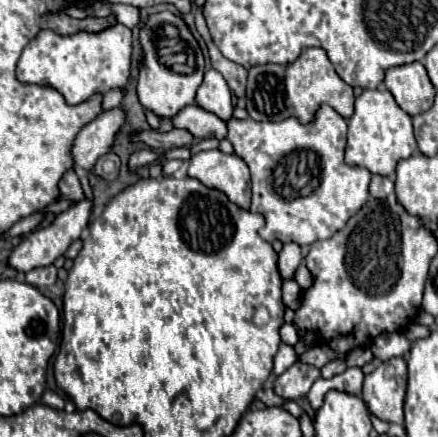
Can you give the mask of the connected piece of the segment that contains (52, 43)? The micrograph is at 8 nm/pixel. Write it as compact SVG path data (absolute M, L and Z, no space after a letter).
M120 23L102 33L76 33L72 37L60 37L44 29L24 49L16 75L22 83L52 85L66 97L68 105L78 105L92 93L108 93L114 87L124 87L130 77L130 57L132 31Z

